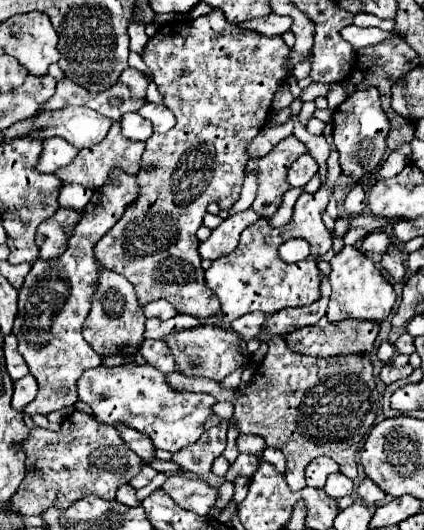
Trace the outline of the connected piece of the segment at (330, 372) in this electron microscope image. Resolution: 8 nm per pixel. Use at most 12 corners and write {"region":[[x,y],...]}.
{"region":[[269,338],[243,396],[235,404],[241,432],[287,458],[291,490],[331,456],[357,478],[379,392],[363,354],[311,358]]}

